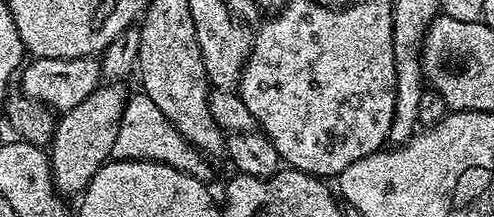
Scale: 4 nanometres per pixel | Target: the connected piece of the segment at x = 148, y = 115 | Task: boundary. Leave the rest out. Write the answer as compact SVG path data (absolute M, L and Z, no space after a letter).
M142 92L133 93L128 99L125 111L122 112L121 127L118 128L118 137L115 139L111 157L118 162L166 164L195 178L207 179L208 166L204 163L207 162L205 155L190 145L182 136L182 132L178 132L178 128L174 128L174 124L170 124L166 116L162 116L158 104L154 104L154 100L150 100L150 96Z

